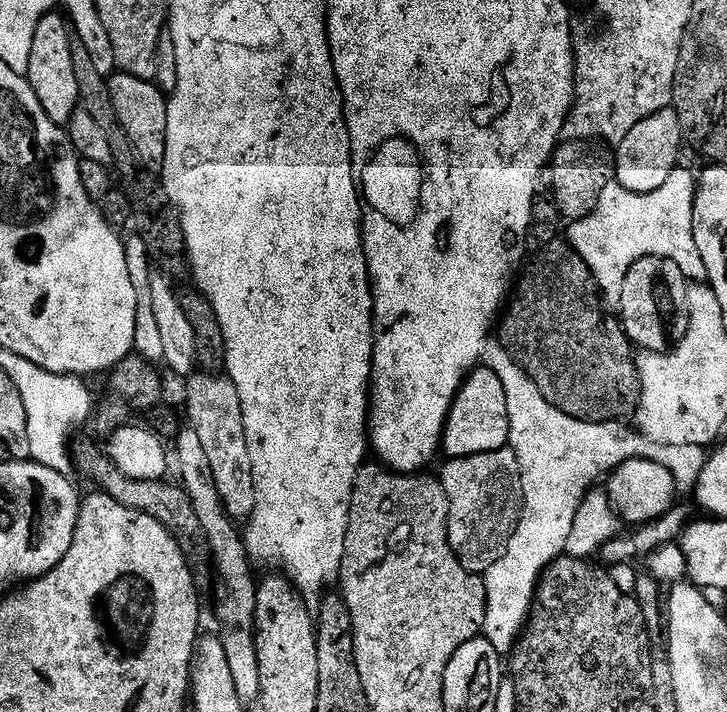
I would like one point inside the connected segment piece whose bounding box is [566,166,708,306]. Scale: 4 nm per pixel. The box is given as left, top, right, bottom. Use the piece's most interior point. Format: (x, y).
(626, 226)

